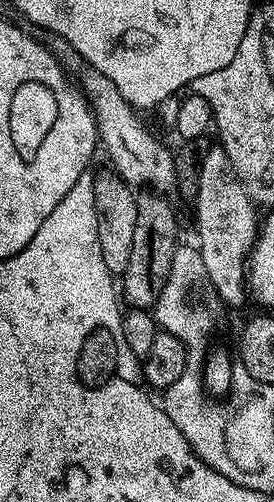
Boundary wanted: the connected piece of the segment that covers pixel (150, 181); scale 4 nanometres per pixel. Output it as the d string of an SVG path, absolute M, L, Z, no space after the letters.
M54 39L51 42L48 45L50 52L62 62L67 70L75 71L74 69L82 68L78 73L78 77L76 73L76 81L82 92L85 93L86 100L90 103L90 110L94 113L94 121L98 125L101 148L103 150L106 148L106 153L110 156L111 163L114 164L113 172L131 187L149 187L154 191L170 191L170 188L174 185L174 157L146 130L146 125L138 118L141 116L136 112L134 106L129 105L122 98L120 91L116 91L116 83L112 83L112 79L108 79L96 69L83 67L82 58L78 56L77 51L67 41Z

